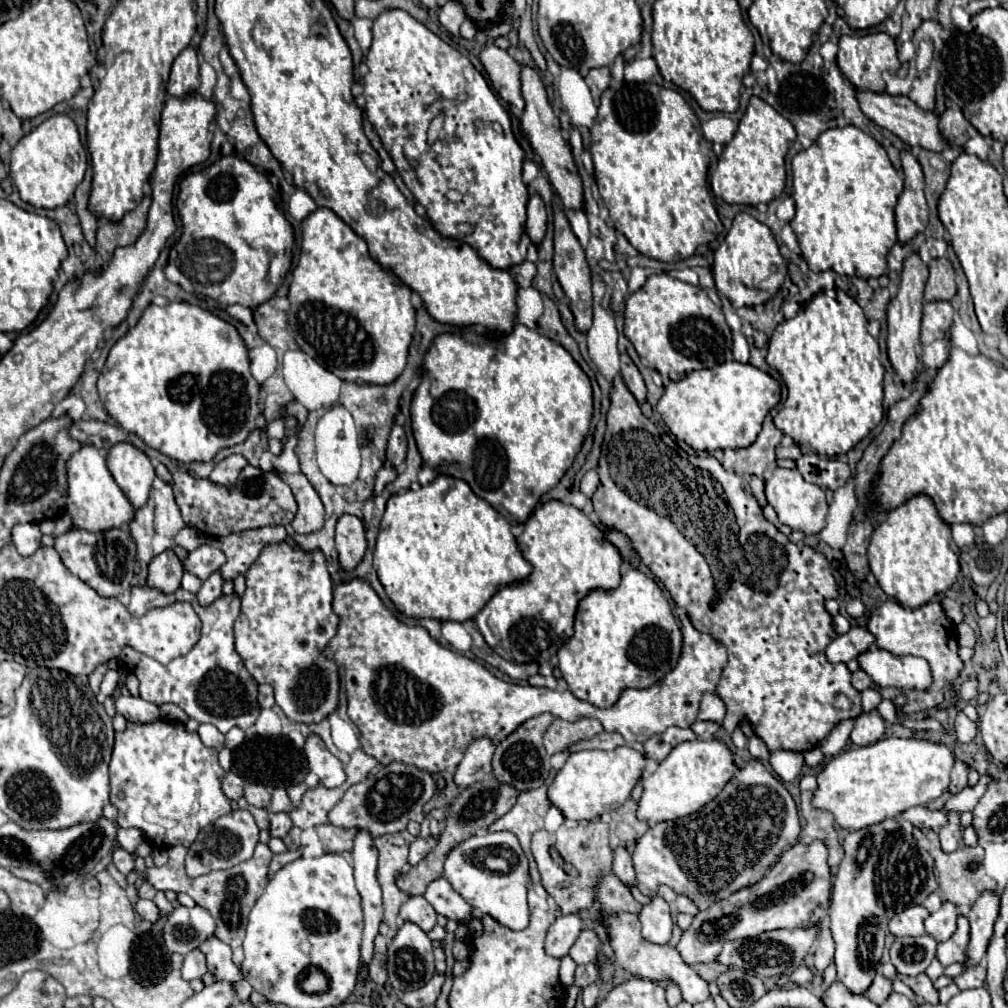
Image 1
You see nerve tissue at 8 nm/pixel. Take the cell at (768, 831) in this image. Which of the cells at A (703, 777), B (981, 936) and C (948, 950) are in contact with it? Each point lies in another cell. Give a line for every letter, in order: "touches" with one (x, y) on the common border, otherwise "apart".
A: touches (702, 806)
B: apart
C: apart

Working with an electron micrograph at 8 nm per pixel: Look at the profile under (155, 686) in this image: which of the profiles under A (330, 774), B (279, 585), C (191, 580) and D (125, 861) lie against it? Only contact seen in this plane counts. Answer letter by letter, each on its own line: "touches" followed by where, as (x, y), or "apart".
A: apart
B: touches (237, 650)
C: touches (188, 590)
D: apart

